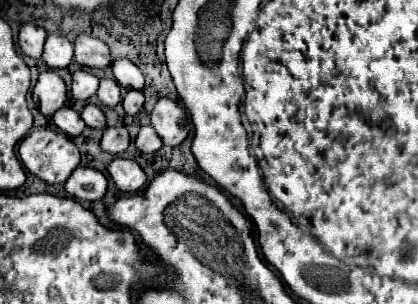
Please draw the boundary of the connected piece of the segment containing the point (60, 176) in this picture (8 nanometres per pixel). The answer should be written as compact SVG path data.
M51 129L29 133L19 145L19 157L29 173L49 185L65 183L79 165L79 151L73 141Z

